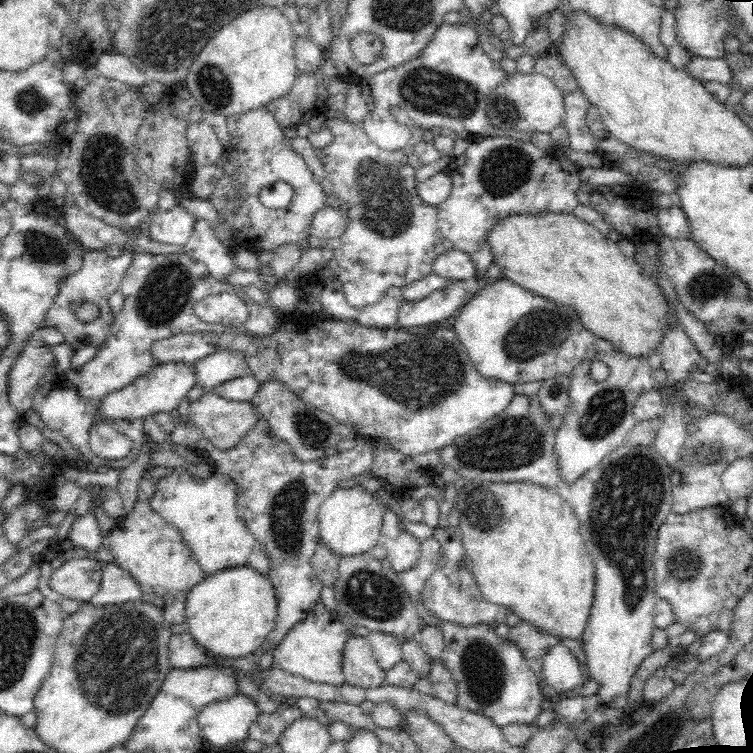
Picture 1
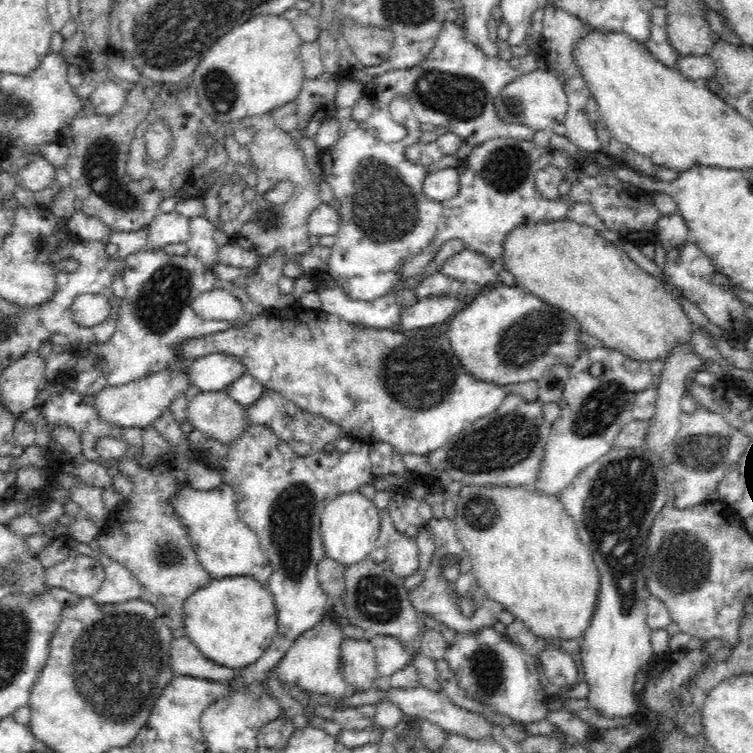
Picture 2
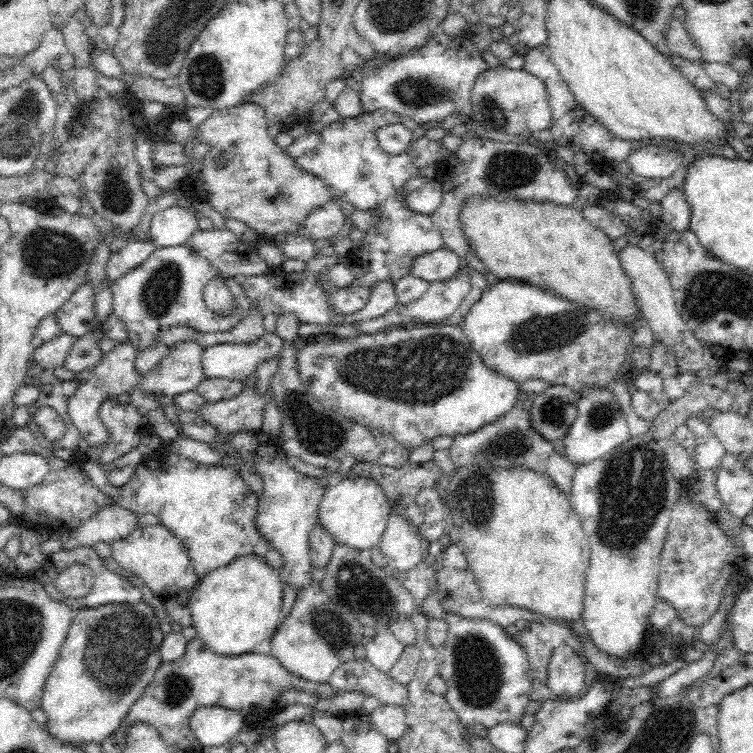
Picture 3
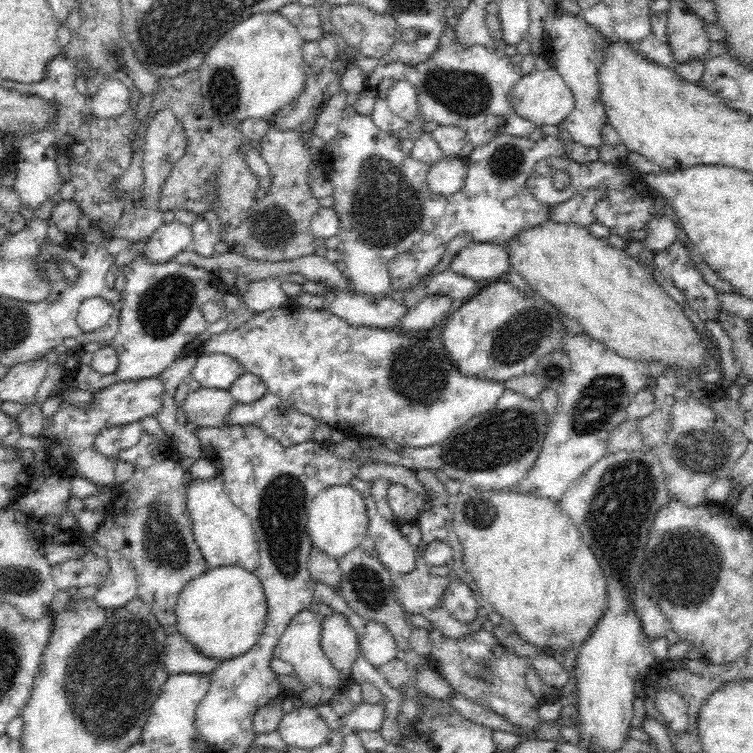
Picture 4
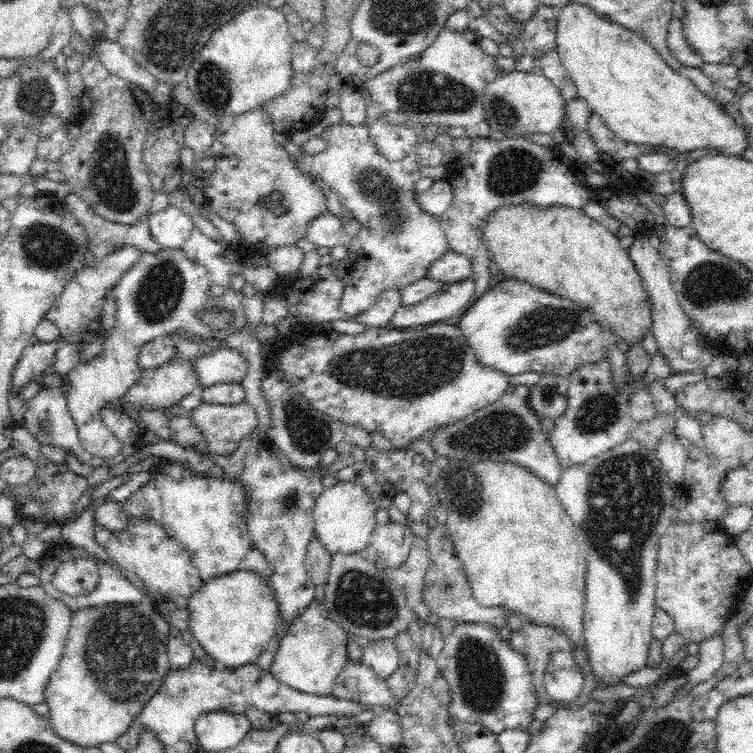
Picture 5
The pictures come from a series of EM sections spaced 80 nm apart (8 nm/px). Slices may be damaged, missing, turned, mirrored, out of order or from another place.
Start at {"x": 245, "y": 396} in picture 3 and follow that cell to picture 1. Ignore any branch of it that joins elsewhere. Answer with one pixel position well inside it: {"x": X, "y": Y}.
{"x": 226, "y": 423}

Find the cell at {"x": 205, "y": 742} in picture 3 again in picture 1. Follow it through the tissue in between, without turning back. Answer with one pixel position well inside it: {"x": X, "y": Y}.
{"x": 224, "y": 724}

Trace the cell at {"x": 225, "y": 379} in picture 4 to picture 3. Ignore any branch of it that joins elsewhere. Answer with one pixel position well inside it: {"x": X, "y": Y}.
{"x": 231, "y": 361}

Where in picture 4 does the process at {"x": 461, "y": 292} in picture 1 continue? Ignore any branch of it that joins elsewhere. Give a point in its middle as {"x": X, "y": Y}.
{"x": 431, "y": 310}

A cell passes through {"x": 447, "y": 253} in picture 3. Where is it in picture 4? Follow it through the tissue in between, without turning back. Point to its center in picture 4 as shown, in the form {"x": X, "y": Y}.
{"x": 477, "y": 261}

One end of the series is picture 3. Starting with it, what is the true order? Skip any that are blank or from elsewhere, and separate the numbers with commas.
3, 5, 1, 2, 4

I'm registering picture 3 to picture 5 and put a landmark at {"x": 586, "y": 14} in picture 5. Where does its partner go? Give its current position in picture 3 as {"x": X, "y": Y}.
{"x": 582, "y": 12}

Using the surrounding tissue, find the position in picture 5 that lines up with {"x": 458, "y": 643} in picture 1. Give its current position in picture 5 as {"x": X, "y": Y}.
{"x": 456, "y": 647}

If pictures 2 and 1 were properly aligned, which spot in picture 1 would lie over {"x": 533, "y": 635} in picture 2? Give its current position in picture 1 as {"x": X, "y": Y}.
{"x": 533, "y": 637}

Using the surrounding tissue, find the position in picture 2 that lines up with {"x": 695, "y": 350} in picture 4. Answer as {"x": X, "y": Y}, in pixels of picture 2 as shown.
{"x": 702, "y": 354}

